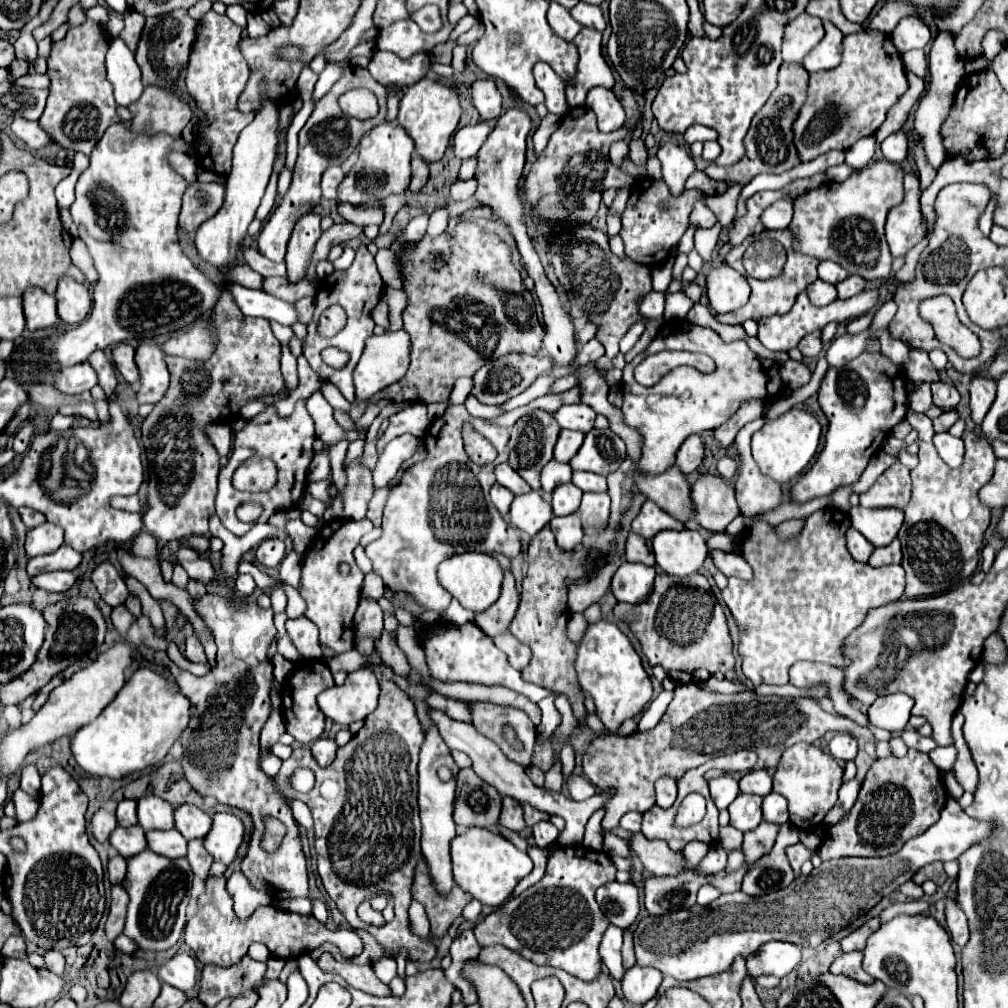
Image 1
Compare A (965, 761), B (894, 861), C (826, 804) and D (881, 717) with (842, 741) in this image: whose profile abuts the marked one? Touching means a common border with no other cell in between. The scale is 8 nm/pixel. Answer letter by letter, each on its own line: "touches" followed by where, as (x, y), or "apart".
A: apart
B: apart
C: touches (830, 754)
D: apart

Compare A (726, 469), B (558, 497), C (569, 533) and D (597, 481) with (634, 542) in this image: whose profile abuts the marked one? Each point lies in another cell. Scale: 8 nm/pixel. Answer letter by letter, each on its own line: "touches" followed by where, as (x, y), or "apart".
A: apart
B: apart
C: apart
D: apart

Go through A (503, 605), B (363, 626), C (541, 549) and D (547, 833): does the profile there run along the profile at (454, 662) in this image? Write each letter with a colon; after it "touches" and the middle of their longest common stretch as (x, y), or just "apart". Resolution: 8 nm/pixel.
A: touches (482, 630)
B: apart
C: touches (533, 682)
D: apart

